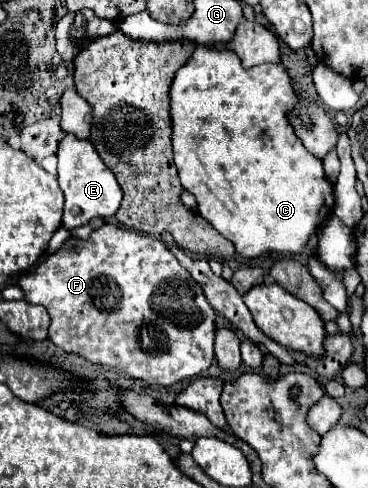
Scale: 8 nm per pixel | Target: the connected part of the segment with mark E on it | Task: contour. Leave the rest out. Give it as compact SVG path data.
M67 134L57 150L59 158L59 188L65 194L65 210L63 210L63 226L67 230L85 226L93 218L109 218L117 212L121 204L121 188L113 176L113 172L99 158L89 140L79 140Z

